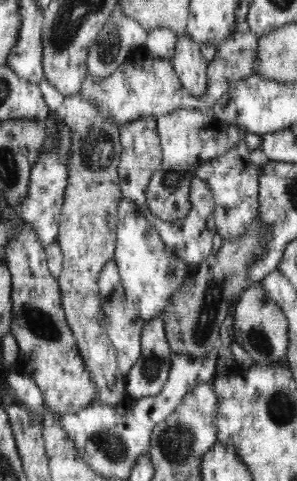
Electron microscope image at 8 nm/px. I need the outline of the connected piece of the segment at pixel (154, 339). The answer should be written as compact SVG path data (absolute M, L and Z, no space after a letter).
M162 316L146 321L140 342L141 357L125 376L127 394L134 399L157 395L163 389L173 357Z

